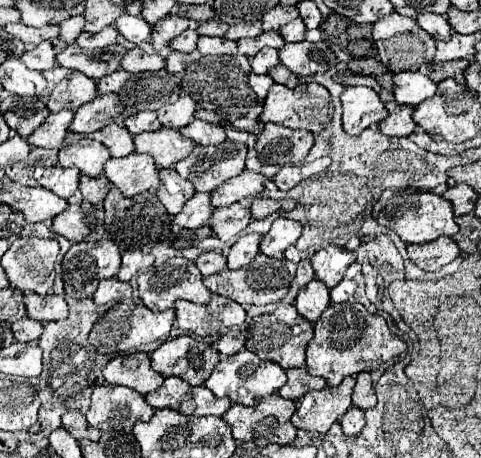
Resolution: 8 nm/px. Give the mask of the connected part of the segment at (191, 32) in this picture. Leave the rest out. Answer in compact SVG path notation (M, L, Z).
M192 21L190 23L190 27L182 33L182 35L178 35L174 41L172 41L172 49L176 49L176 51L184 51L184 53L192 53L194 49L196 49L196 43L198 43L198 23L196 21Z

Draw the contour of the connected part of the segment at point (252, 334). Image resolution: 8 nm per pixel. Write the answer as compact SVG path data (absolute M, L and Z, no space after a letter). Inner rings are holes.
M284 305L284 307L278 307L276 311L272 311L272 313L266 313L266 315L252 319L248 333L246 333L246 349L254 351L260 359L278 363L284 369L304 367L304 363L306 363L304 351L306 351L312 335L314 335L312 323L308 319L304 319L302 315L298 315L296 307Z

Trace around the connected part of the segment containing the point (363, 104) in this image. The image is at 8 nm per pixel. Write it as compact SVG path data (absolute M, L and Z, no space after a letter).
M346 87L340 101L344 109L342 125L350 135L360 135L364 129L388 115L388 109L380 101L380 95L370 87Z

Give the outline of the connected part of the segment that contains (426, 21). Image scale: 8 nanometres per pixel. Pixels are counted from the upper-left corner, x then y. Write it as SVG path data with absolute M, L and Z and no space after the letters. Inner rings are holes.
M422 13L422 15L418 15L416 23L418 23L424 31L428 31L434 39L438 39L438 41L450 39L450 35L452 35L452 27L450 27L450 23L448 23L448 19L446 19L444 15Z

